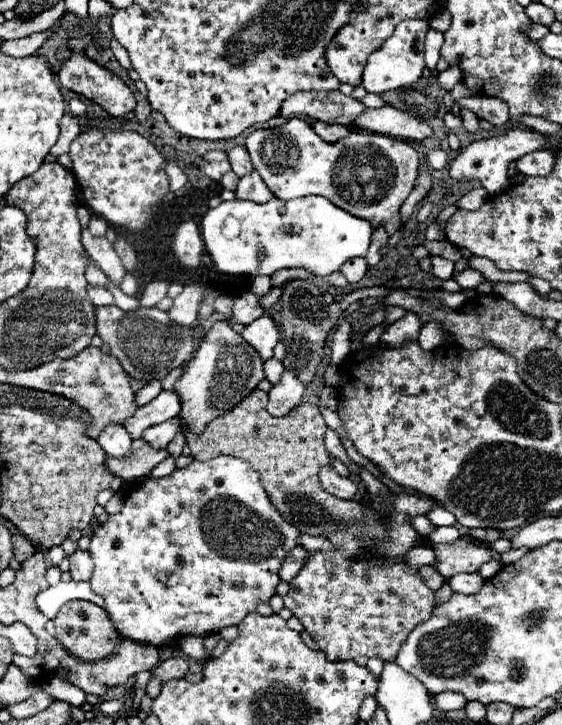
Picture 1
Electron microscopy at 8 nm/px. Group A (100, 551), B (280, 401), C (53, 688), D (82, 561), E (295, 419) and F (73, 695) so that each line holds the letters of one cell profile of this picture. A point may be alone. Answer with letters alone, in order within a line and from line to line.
A
B
C F
D
E

